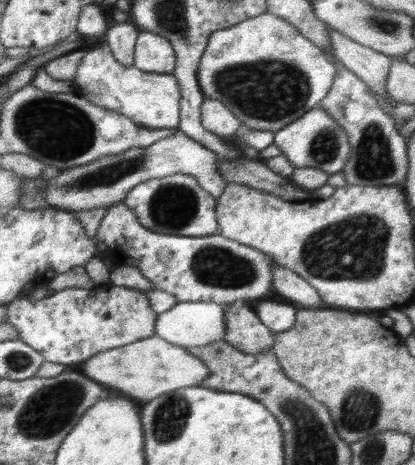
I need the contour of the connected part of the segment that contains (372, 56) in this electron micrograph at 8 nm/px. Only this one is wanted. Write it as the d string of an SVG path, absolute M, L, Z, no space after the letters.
M327 26L327 31L333 54L341 60L341 63L362 79L374 95L387 96L386 81L392 56L365 47L331 26Z

